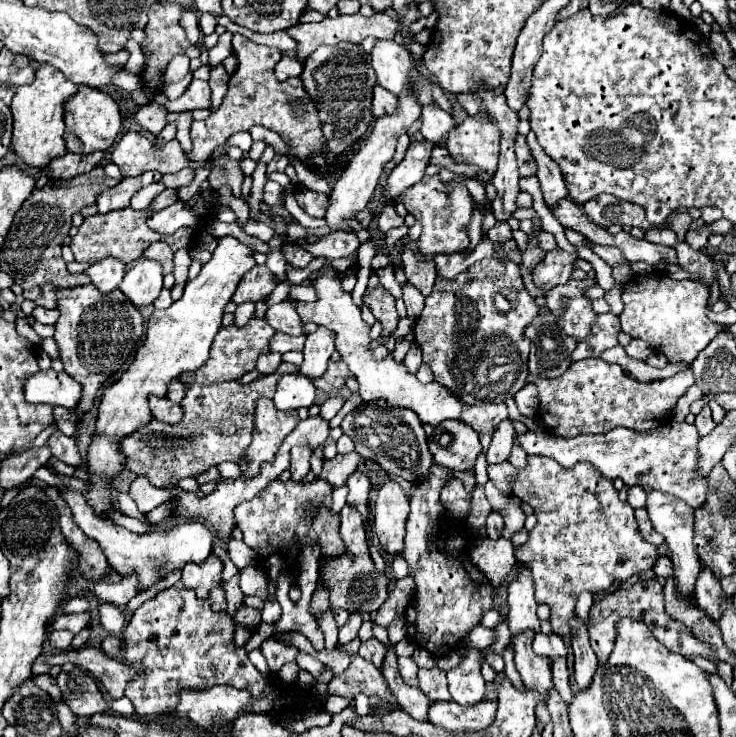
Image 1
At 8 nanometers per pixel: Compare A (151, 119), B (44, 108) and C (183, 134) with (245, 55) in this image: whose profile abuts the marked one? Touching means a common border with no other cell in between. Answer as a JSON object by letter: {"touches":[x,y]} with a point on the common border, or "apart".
{"A":"apart","B":"apart","C":{"touches":[190,138]}}

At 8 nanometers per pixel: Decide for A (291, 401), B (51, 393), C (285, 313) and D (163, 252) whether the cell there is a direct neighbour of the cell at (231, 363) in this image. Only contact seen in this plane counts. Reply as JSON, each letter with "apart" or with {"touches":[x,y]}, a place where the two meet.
{"A":"apart","B":"apart","C":{"touches":[270,325]},"D":"apart"}

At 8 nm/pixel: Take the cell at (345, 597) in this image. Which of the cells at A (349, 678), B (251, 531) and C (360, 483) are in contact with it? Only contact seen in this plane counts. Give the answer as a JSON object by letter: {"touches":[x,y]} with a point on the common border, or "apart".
{"A":"apart","B":{"touches":[341,539]},"C":{"touches":[358,509]}}

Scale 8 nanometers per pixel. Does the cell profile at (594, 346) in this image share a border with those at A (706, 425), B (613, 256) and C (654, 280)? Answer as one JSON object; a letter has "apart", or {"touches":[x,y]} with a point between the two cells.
{"A":"apart","B":"apart","C":{"touches":[620,322]}}

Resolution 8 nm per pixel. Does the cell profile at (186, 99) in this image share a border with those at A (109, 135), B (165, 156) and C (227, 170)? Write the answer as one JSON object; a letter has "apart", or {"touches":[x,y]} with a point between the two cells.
{"A":"apart","B":"apart","C":"apart"}

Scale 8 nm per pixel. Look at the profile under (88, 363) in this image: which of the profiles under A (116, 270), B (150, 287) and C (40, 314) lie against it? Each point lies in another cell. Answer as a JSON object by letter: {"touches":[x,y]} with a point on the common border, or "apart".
{"A":{"touches":[101,291]},"B":{"touches":[127,298]},"C":{"touches":[58,315]}}

